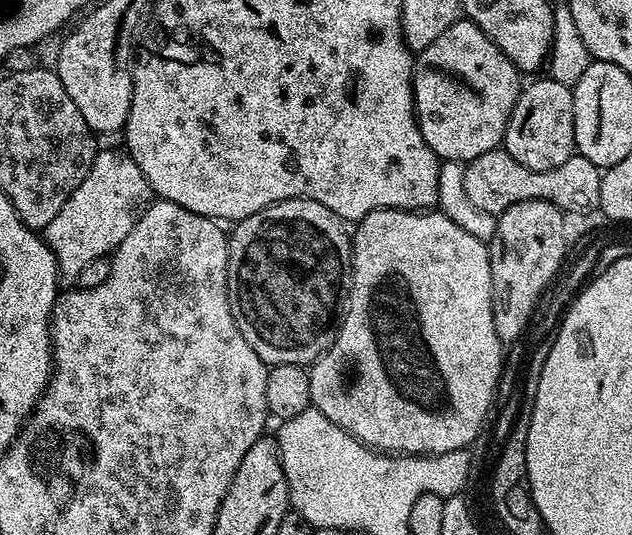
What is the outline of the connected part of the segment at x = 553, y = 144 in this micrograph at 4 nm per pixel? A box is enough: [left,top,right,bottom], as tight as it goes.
[502,75,577,171]

